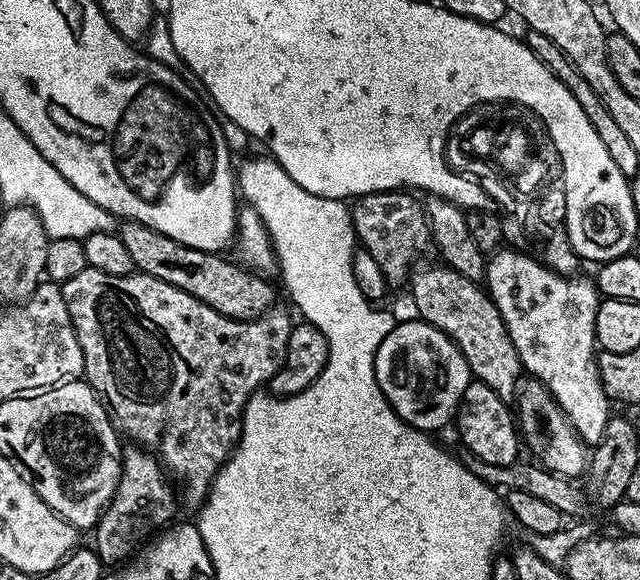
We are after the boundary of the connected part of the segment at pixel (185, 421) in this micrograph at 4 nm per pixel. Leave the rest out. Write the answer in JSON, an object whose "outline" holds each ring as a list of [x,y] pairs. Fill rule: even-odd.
{"outline":[[[86,266],[79,274],[75,274],[75,278],[64,281],[60,285],[60,289],[67,302],[73,329],[77,331],[77,341],[83,350],[84,379],[91,385],[93,391],[103,398],[104,403],[111,409],[112,415],[118,421],[121,419],[123,423],[129,424],[126,426],[125,432],[133,439],[130,441],[134,445],[152,452],[161,461],[164,471],[170,477],[178,476],[181,479],[181,484],[185,489],[182,492],[180,489],[180,499],[182,501],[185,499],[193,510],[200,509],[201,505],[205,503],[209,486],[217,476],[217,471],[224,466],[225,461],[233,455],[233,450],[237,447],[237,439],[241,437],[241,415],[245,412],[247,402],[260,389],[257,387],[260,384],[261,387],[268,385],[269,379],[277,373],[279,366],[283,366],[283,358],[287,358],[287,338],[291,338],[294,321],[289,320],[287,313],[277,312],[278,310],[270,310],[265,315],[257,317],[256,320],[232,320],[230,316],[224,316],[211,310],[211,306],[199,302],[199,298],[195,298],[159,278],[136,270],[127,276],[112,276]]]}

